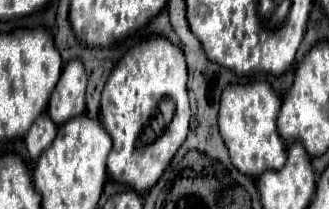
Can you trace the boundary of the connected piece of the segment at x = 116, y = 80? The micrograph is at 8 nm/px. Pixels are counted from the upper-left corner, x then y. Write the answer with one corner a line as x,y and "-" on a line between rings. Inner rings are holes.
154,35
134,45
112,69
104,91
102,91
102,125
112,137
112,151
108,155
108,173
114,181
134,187
138,193
150,191
174,153
180,149
190,127
190,105
188,105
188,71
186,59
180,47
172,45
166,37
-
162,99
174,103
174,117
154,143
142,143
140,135
150,119
156,115

